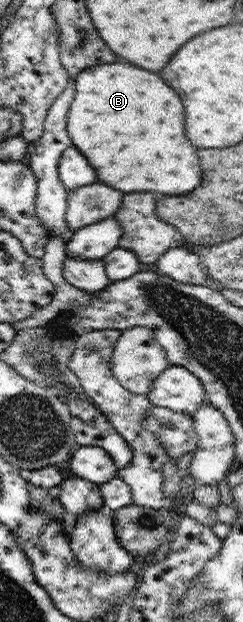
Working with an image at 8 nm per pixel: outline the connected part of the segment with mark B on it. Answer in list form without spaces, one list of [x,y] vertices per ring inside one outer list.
[[[100,64],[78,74],[76,96],[68,112],[68,132],[78,150],[88,158],[96,178],[116,190],[152,190],[164,194],[186,194],[200,186],[202,170],[198,148],[184,134],[184,104],[180,96],[156,74],[134,64]]]

